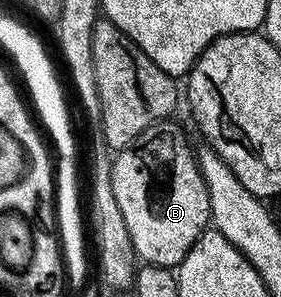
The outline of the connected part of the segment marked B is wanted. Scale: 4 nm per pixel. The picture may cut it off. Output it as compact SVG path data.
M163 120L149 126L131 146L117 151L112 159L112 190L120 206L120 213L124 216L135 255L151 266L178 267L192 244L196 244L196 240L211 225L208 188L198 167L195 147L190 147L185 132L174 120Z

